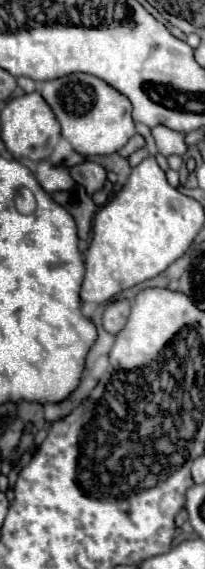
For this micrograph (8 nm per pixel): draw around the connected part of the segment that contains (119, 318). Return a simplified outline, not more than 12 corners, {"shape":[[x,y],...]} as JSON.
{"shape":[[127,300],[107,304],[103,328],[117,334],[127,322]]}

